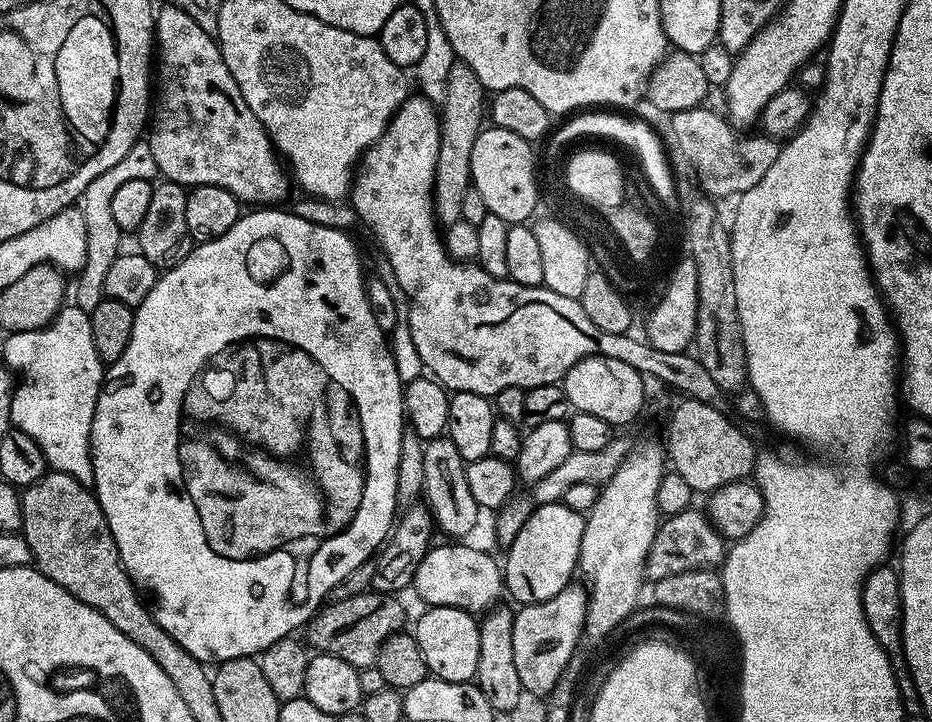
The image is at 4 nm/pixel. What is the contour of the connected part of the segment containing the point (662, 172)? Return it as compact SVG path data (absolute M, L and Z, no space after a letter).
M588 110L569 117L568 122L564 123L556 132L554 130L551 133L550 139L552 138L553 146L558 148L584 136L598 135L630 146L636 152L646 180L655 196L658 197L659 202L672 212L678 211L680 208L680 196L672 174L672 164L661 135L658 132L656 134L648 123L628 116L630 114L622 112L609 112L610 114L608 114L606 112L609 111Z

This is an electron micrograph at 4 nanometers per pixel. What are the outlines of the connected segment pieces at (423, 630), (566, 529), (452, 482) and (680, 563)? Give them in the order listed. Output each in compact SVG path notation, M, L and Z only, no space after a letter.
M429 607L414 624L414 635L422 650L422 658L426 658L429 673L435 679L446 682L475 681L478 670L479 630L477 617L471 612L461 608Z
M562 502L542 505L530 514L512 544L507 545L508 557L502 560L506 592L517 600L517 605L546 602L546 598L554 598L554 594L573 583L580 562L585 519L585 513L570 510Z
M447 435L439 436L424 444L423 471L425 482L423 499L432 512L437 529L445 532L448 538L468 538L482 516L482 509L474 502L470 486L466 482L466 461L458 454L458 446Z
M690 507L684 512L667 517L661 523L648 555L646 576L649 581L670 578L670 574L686 574L686 570L715 569L723 565L726 555L724 535L716 529L703 511L696 511L695 507Z

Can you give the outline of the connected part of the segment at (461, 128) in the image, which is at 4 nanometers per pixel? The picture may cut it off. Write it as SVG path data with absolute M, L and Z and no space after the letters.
M460 61L452 64L449 77L446 78L446 94L440 101L439 154L433 192L433 208L441 225L447 226L460 220L462 201L466 196L466 190L471 187L470 154L473 153L478 134L484 128L482 118L484 116L485 119L486 116L485 106L486 90L474 70Z

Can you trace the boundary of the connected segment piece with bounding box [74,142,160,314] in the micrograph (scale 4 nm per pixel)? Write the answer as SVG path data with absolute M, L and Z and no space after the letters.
M137 142L130 146L130 150L106 174L94 178L90 186L80 195L78 206L82 210L82 218L86 222L88 237L86 238L86 262L80 269L76 280L76 300L74 306L78 310L91 313L98 302L102 302L106 297L104 287L106 286L106 273L110 271L110 266L121 256L120 239L122 233L120 228L114 222L114 213L110 211L110 202L114 194L123 186L124 183L131 180L150 180L155 181L160 176L158 162L154 162L154 154L150 154L150 146L146 142Z

